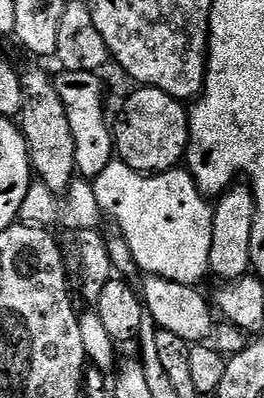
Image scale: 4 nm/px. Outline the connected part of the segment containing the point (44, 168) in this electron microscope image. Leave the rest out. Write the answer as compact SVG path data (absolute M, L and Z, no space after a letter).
M33 66L22 73L25 103L19 115L19 129L29 149L29 162L34 175L47 183L52 190L68 191L78 177L75 164L75 136L71 136L71 124L67 120L67 108L57 91L54 75Z

